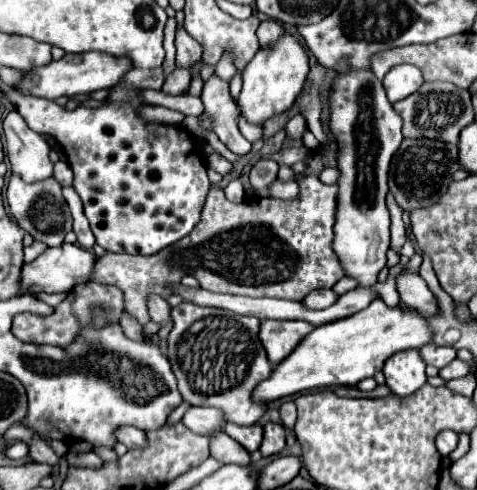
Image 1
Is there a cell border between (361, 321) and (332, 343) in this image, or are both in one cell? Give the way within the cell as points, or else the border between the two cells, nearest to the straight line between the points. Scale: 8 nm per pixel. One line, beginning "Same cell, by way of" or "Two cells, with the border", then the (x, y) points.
Same cell, by way of (345, 334)

